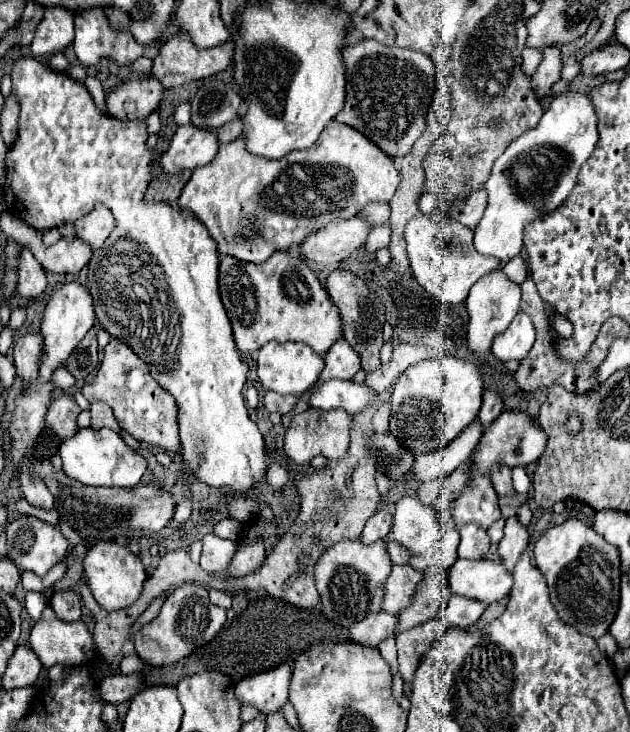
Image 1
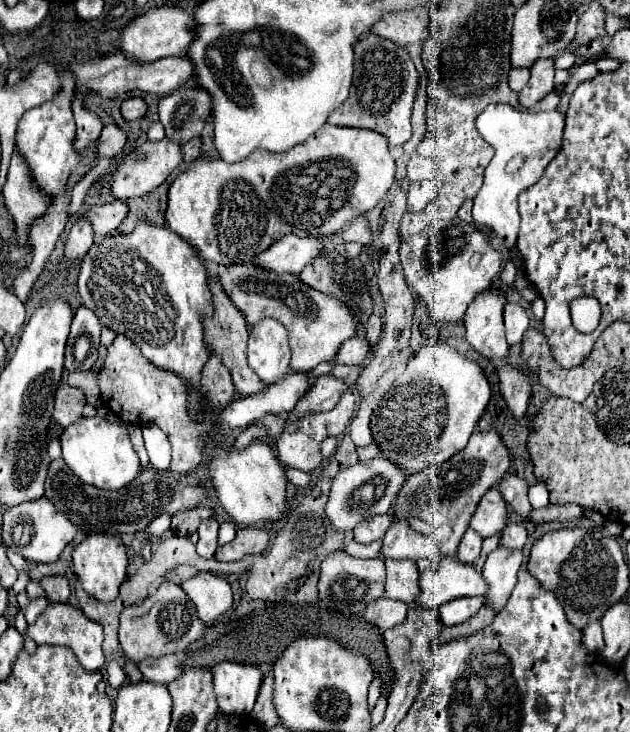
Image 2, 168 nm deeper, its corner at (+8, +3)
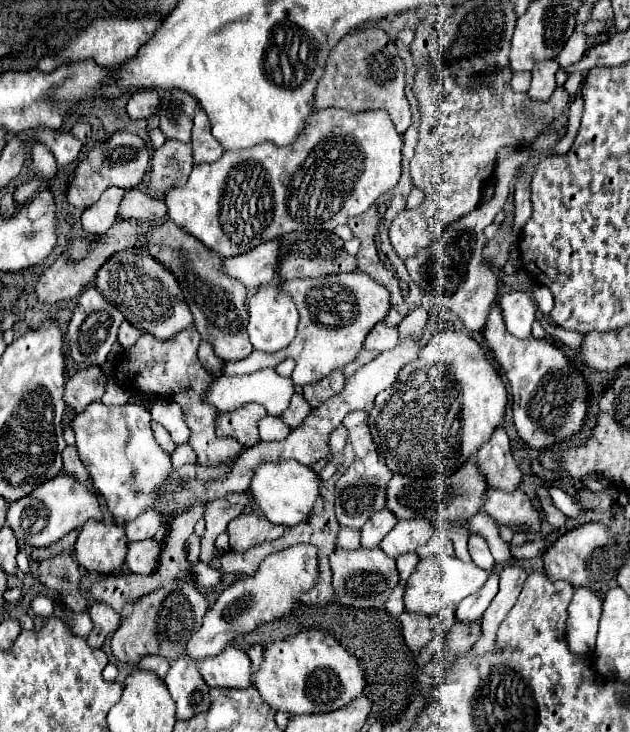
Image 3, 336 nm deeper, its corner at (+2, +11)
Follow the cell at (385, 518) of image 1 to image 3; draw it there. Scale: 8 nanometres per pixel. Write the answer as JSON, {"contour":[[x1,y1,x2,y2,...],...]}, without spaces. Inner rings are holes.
{"contour":[[383,508,381,512,373,514,365,526,361,528,361,546,363,548,375,548,379,546,379,542,385,538,385,534,397,524,397,516,393,516,393,512,389,512,387,508]]}

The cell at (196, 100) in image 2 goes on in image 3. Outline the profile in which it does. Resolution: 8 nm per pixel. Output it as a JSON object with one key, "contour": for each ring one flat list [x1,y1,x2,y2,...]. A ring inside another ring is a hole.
{"contour":[[181,90,167,92,159,108,159,116,161,116,159,130,167,138,191,142,191,122,195,108,197,108,197,100,187,92]]}

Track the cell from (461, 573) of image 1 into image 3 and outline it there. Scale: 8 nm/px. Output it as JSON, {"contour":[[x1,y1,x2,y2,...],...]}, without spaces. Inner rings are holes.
{"contour":[[436,530,425,545,432,547,432,552,424,559,419,558,417,570,405,582,405,610,407,612,419,612,427,616,437,614,445,610,447,606,455,606,465,596,477,592,489,578,489,572,477,568,473,562,461,562,455,555,452,541,443,532]]}

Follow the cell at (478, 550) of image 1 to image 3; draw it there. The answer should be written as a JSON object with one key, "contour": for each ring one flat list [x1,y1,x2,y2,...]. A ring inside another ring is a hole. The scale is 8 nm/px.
{"contour":[[471,536,469,538,469,554,471,554,473,562,479,568,489,570,489,572,495,568,495,560,493,560,493,556,491,556,485,540,481,540,481,536]]}

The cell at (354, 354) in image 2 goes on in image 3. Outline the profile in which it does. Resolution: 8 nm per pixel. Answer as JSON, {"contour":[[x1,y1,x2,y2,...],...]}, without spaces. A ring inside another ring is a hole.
{"contour":[[381,322,381,324,377,324,377,326,373,328,373,332,367,336,365,348,379,354,379,352,391,350,391,348,397,344,397,338,399,338,397,326,387,326,385,322]]}

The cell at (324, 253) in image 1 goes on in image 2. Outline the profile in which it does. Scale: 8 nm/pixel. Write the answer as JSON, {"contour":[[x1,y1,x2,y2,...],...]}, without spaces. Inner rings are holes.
{"contour":[[287,234,281,240,277,240,267,252,259,254,253,264,273,270,273,272,293,272,299,274,315,256,321,254,325,248,327,238,315,238,315,236,295,236]]}

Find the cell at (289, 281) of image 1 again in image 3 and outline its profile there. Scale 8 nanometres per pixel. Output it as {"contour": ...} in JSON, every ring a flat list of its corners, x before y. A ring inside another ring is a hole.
{"contour":[[341,272,319,278,297,278,285,282,285,286,293,286,293,300,301,314,299,332,295,340,286,349,274,354,253,350,243,360,225,362,223,374,227,376,251,374,255,370,275,368,283,360,292,358,297,362,291,374,295,384,305,386,309,382,317,382,329,376,333,370,345,368,349,362,353,362,361,352,367,334,373,330,377,322,385,320,391,308,389,290,363,272]]}

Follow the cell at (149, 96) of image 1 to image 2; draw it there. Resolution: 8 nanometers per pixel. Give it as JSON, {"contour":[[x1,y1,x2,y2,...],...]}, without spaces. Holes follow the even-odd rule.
{"contour":[[127,98,123,104,121,104,121,114,125,120,137,120,145,114,147,106,141,98]]}

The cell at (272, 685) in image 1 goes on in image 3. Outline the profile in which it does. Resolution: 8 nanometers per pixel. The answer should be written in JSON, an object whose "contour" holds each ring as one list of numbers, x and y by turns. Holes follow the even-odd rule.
{"contour":[[225,648,217,656,197,660,199,672,211,688,249,688,251,660,243,648]]}

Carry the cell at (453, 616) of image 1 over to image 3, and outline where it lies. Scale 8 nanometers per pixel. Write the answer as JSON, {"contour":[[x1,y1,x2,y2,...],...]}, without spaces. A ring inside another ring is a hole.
{"contour":[[491,572,489,580,481,586,481,590,477,590,473,596,467,596,465,600,461,600,457,604,457,612,455,612,457,620,459,622,477,622,497,592,499,592,499,574]]}

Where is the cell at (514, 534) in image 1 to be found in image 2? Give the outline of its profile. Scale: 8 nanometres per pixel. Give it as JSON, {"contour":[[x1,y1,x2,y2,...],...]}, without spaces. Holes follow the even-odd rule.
{"contour":[[497,546,489,556,483,566,483,576,489,582,489,592,485,600,495,608,503,608,507,602,507,596,515,588,517,582,517,572,523,562,523,552,521,550,511,550,507,546]]}

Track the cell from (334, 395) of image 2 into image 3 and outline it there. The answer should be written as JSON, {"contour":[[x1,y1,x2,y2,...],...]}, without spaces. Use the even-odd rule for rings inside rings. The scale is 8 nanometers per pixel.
{"contour":[[293,394,289,408,281,414,281,418,289,428,295,430,295,428,299,428,303,424,303,420,309,416,309,412,311,412,311,408,309,408,307,400,301,394]]}

